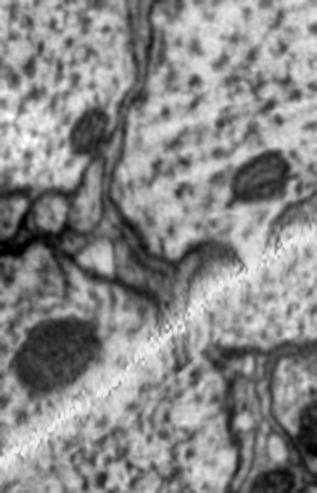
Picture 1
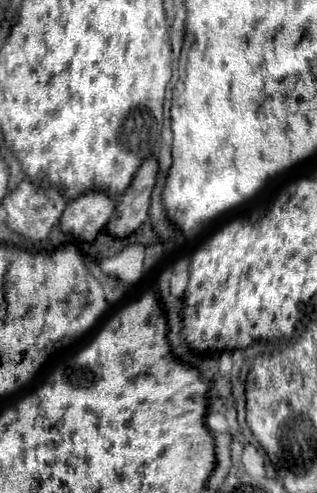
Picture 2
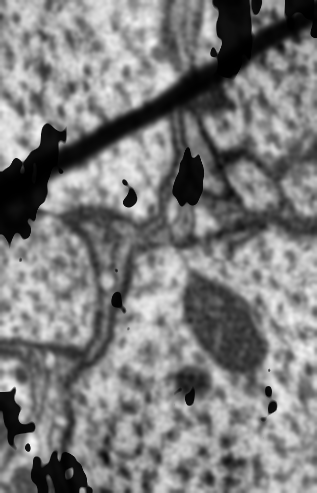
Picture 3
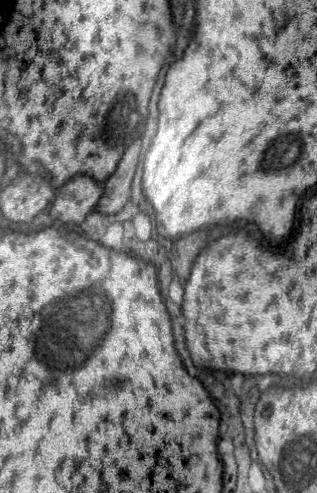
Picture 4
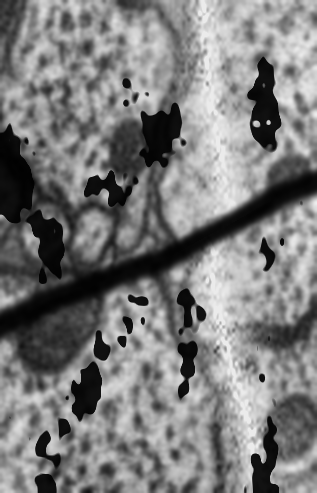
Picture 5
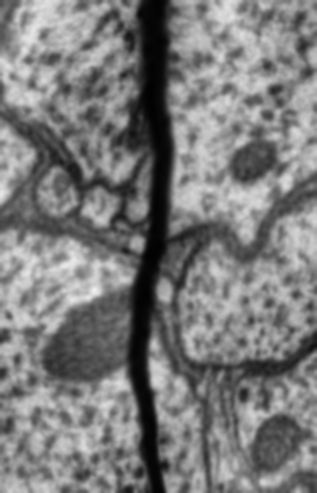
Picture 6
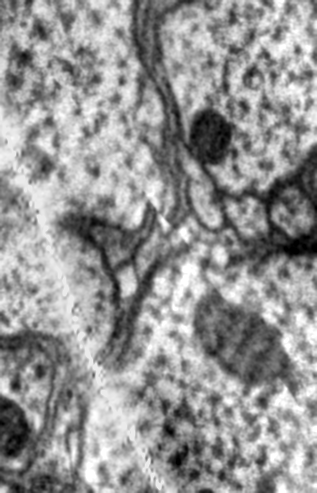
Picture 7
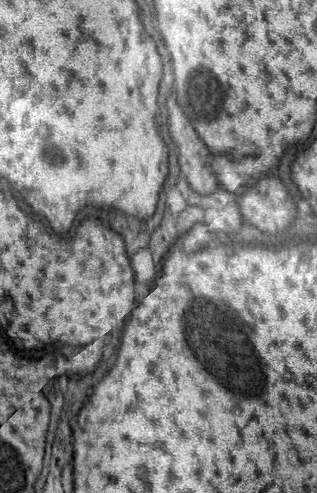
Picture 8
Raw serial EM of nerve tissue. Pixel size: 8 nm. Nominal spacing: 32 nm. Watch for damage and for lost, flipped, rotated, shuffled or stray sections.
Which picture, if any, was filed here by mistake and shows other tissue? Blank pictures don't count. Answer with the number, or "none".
none

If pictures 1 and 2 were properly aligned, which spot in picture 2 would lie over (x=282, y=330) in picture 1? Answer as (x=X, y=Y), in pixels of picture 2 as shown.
(x=256, y=326)

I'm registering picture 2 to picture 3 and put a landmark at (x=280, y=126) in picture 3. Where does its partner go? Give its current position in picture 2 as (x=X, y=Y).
(x=59, y=150)

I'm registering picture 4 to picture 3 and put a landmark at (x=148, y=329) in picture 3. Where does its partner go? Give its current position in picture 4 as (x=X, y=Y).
(x=143, y=334)

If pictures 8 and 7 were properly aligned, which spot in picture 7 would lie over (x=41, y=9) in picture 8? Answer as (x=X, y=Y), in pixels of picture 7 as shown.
(x=42, y=38)

